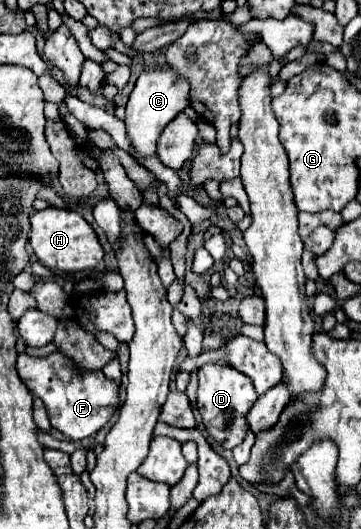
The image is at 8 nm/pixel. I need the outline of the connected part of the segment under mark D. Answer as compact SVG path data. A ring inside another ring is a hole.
M206 363L198 369L198 409L202 415L202 423L206 425L208 433L222 443L226 449L234 449L238 443L242 443L244 433L248 429L246 413L256 401L256 389L248 377L242 373L236 373L230 365L220 365L220 363Z

